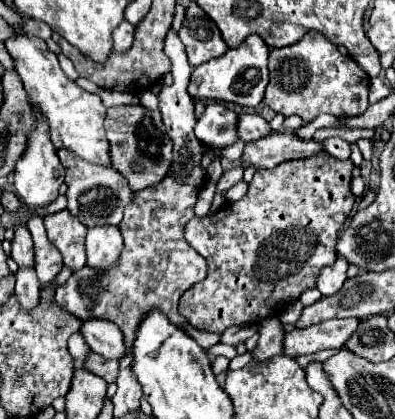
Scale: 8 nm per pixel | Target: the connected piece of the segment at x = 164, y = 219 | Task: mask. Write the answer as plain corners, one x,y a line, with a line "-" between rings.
169,31
165,39
165,53
173,65
173,85
161,87
157,97
163,125
169,139
173,141
173,169
169,169
169,177
165,177
161,185
153,185
153,189
133,193
133,201
125,207
125,215
121,219
121,235
125,239
125,247
117,265
99,275
95,269
85,265
77,273
73,273
65,285
57,287
55,295
57,305
67,309
81,321
105,319
115,323
123,331
127,354
119,360
119,369
130,366
137,327
141,319
145,319
145,315
153,309
163,309
169,321
183,329
187,321
177,313
179,297
207,275
207,261
197,255
183,237
183,227
195,215
193,207
197,201
197,193
205,183
205,171
201,167
203,145
193,135
197,119
193,115
193,97
187,93
193,67
187,63
185,47
173,31

